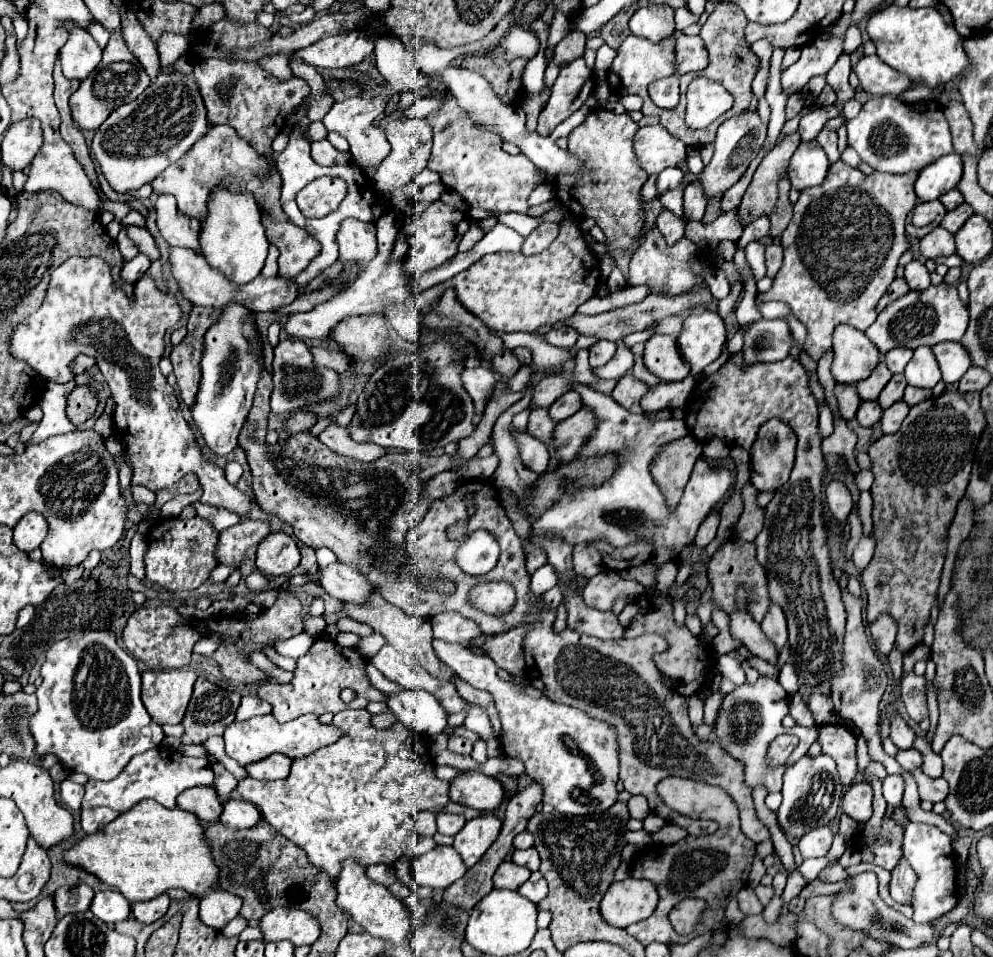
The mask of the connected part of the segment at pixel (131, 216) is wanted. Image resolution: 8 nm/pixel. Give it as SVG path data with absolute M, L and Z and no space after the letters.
M128 212L122 220L120 220L120 226L130 226L130 224L134 224L134 226L138 226L138 228L146 228L146 218L140 214L140 212Z

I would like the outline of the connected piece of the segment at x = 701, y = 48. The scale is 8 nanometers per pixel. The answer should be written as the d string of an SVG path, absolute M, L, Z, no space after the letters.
M676 32L674 38L676 38L676 68L678 68L678 72L704 70L710 60L708 60L706 46L702 44L702 38L686 36L682 32Z

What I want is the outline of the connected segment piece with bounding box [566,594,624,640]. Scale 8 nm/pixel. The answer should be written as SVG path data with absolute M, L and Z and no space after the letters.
M580 594L572 596L566 602L566 606L568 606L568 628L596 638L610 638L610 640L622 638L624 628L620 626L612 610L600 612L600 610L588 608Z

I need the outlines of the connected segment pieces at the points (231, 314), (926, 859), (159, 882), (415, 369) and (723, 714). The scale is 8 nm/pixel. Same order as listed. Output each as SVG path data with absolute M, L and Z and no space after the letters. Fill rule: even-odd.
M228 304L222 318L206 332L206 348L202 358L202 382L196 394L196 404L192 406L192 418L196 420L206 444L216 454L230 454L238 446L238 434L252 408L252 398L256 384L260 380L262 358L256 356L256 326L254 314L240 306Z
M886 776L882 782L882 791L887 804L896 806L894 818L904 824L904 846L902 846L904 858L918 876L916 886L914 886L914 896L912 896L912 910L914 910L912 920L916 924L932 924L932 920L950 912L958 904L958 894L956 894L958 864L952 856L952 838L940 832L936 826L918 824L918 822L910 822L906 819L900 806L904 792L902 776Z
M142 800L98 832L86 834L72 844L62 854L62 860L116 888L130 902L152 900L170 888L182 888L186 892L214 890L218 868L206 842L204 830L194 814L180 808L170 810L154 800Z
M446 338L422 346L416 354L398 354L380 366L356 400L356 412L348 426L354 442L374 442L384 448L428 452L448 442L458 442L474 432L474 404L460 382L464 358Z
M760 676L754 684L742 684L738 686L734 692L726 694L722 700L722 708L718 714L718 722L714 728L714 736L718 738L718 742L722 744L722 748L732 754L734 758L742 760L744 770L746 770L746 784L750 788L764 784L768 788L768 792L780 792L782 788L782 774L786 770L788 764L796 762L798 758L804 756L804 752L808 752L808 748L812 746L812 742L818 738L818 728L822 728L822 724L812 724L812 726L796 726L796 728L784 728L782 720L788 714L788 702L786 702L786 692L780 686L778 680L772 678L764 678ZM780 734L792 734L796 736L800 742L794 748L794 752L790 754L786 764L780 764L776 768L770 768L766 764L766 752L770 742L780 736Z

